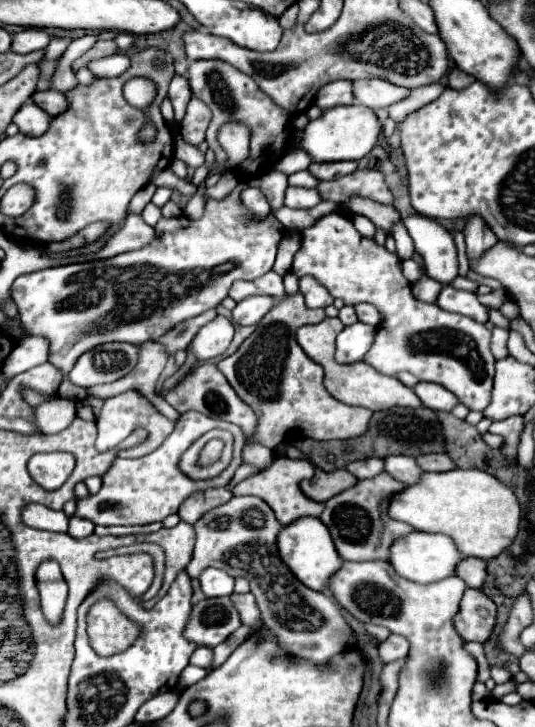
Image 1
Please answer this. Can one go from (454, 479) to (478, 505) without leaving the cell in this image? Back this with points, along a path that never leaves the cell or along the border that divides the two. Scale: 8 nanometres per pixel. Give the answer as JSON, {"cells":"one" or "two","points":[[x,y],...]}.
{"cells":"one","points":[[468,488]]}

